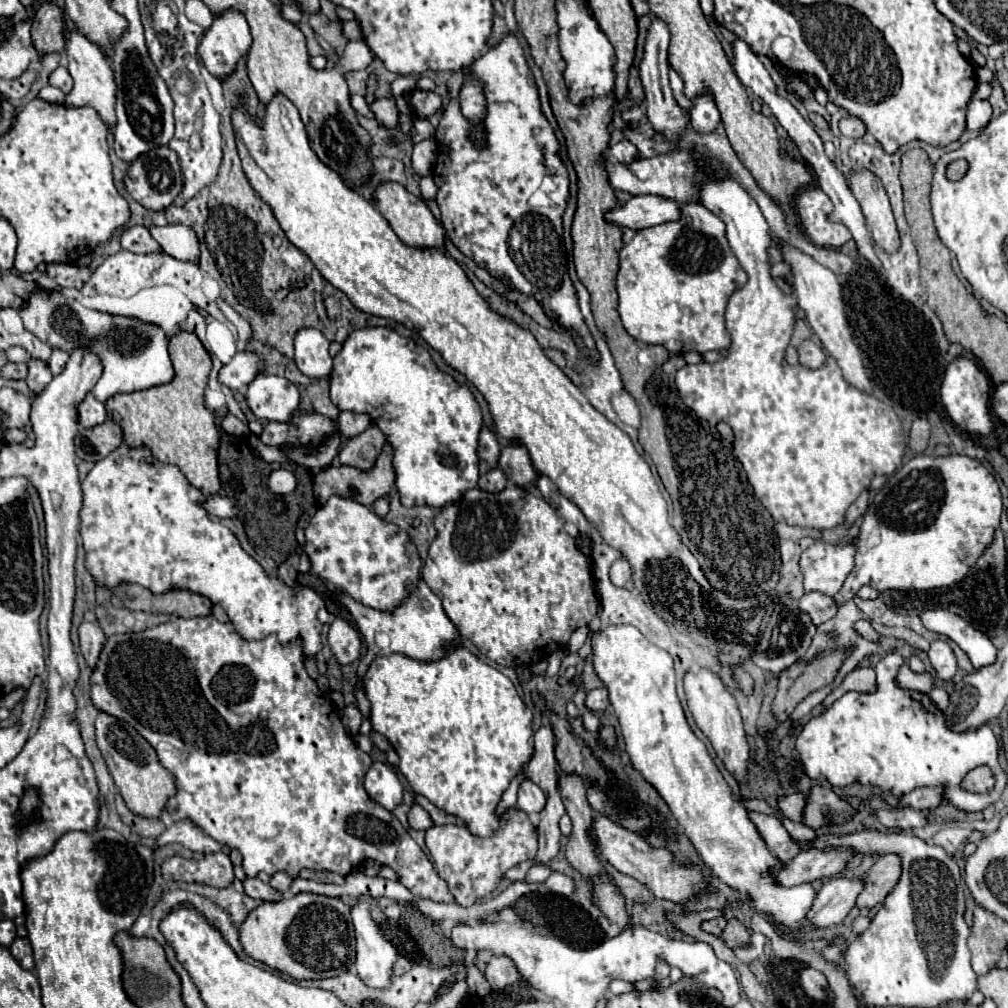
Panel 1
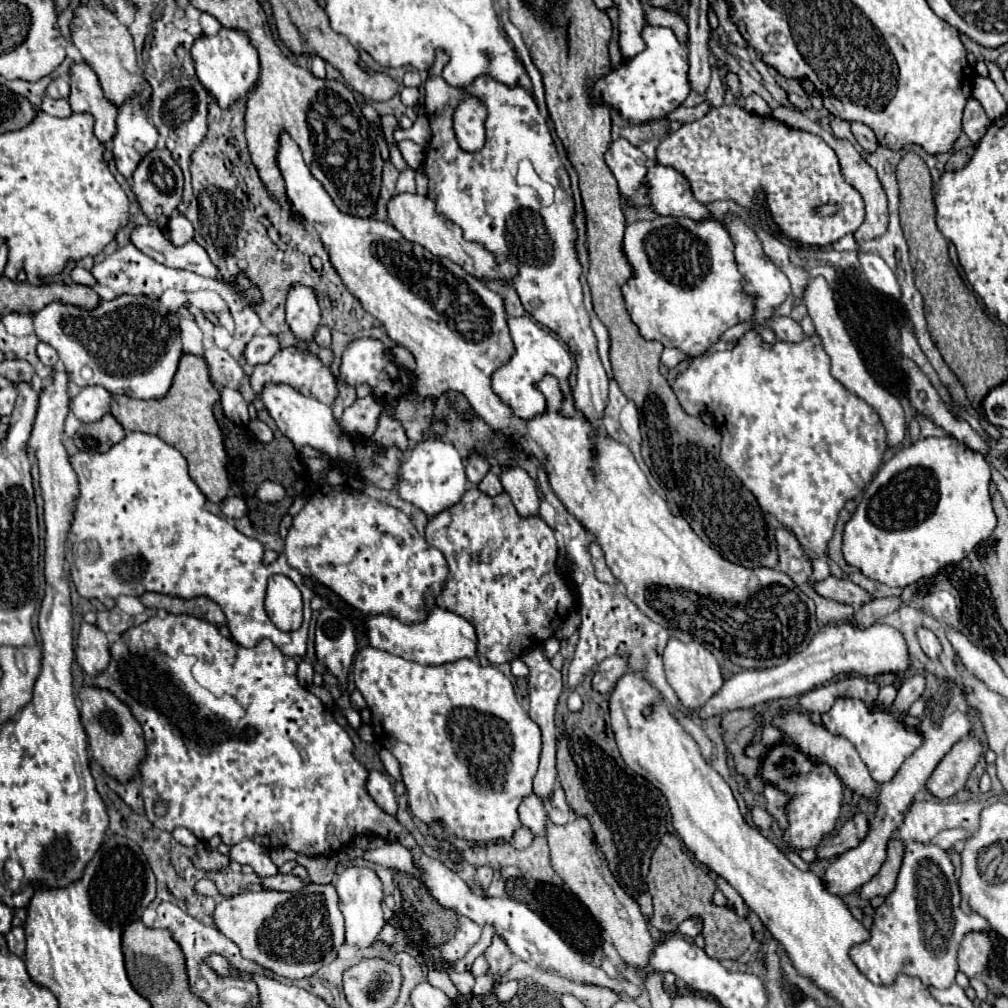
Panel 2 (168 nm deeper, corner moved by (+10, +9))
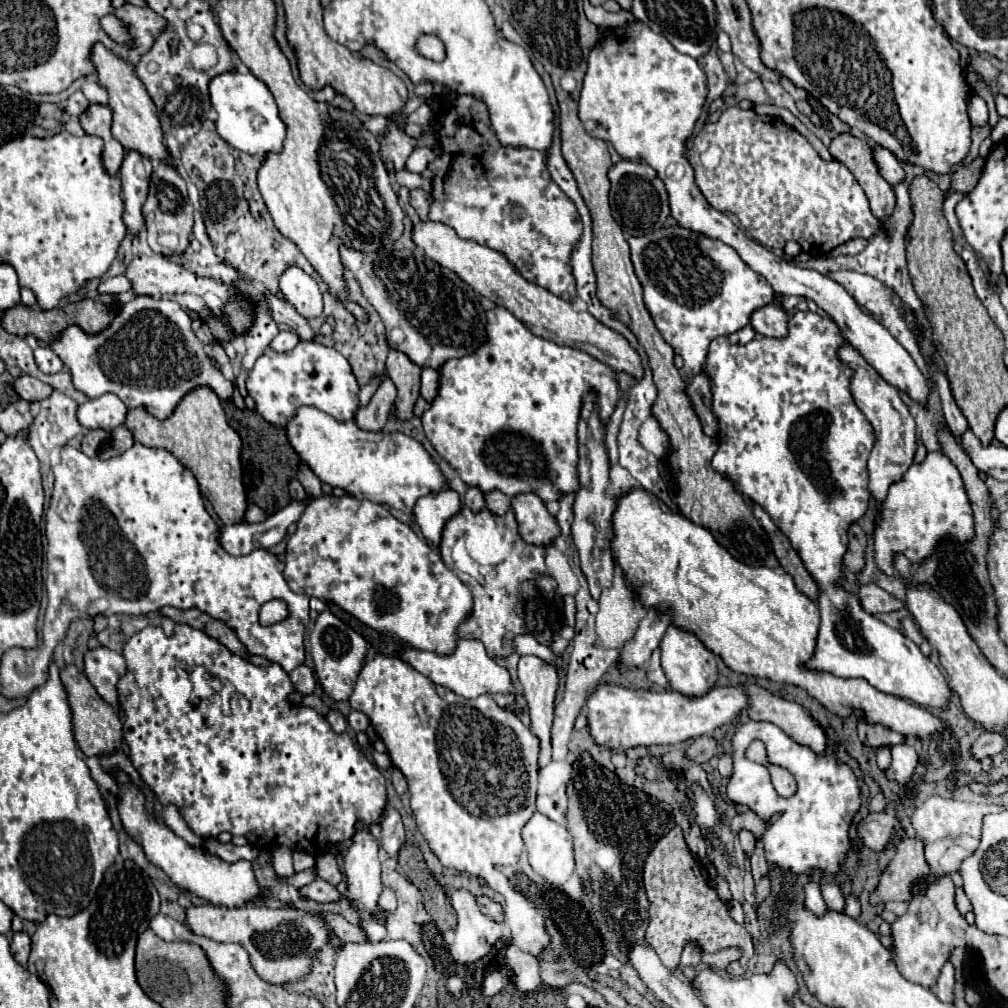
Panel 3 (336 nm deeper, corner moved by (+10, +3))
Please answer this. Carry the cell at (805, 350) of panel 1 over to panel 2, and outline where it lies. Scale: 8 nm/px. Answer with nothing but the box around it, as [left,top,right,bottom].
[770,317,806,343]

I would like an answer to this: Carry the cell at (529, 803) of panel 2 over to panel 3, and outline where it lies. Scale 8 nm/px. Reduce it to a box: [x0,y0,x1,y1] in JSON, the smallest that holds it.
[522,813,576,887]

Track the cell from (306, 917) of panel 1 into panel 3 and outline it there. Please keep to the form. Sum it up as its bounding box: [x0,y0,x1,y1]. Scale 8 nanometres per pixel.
[186,905,330,983]

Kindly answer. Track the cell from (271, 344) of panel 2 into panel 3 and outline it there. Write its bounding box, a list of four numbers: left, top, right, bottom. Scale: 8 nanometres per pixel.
[270,331,300,351]

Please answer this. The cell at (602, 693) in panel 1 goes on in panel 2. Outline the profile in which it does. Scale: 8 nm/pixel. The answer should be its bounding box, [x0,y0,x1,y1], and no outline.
[592,657,628,695]

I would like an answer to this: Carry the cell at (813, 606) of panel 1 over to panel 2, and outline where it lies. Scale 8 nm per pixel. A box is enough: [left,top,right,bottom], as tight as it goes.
[812,577,870,607]

